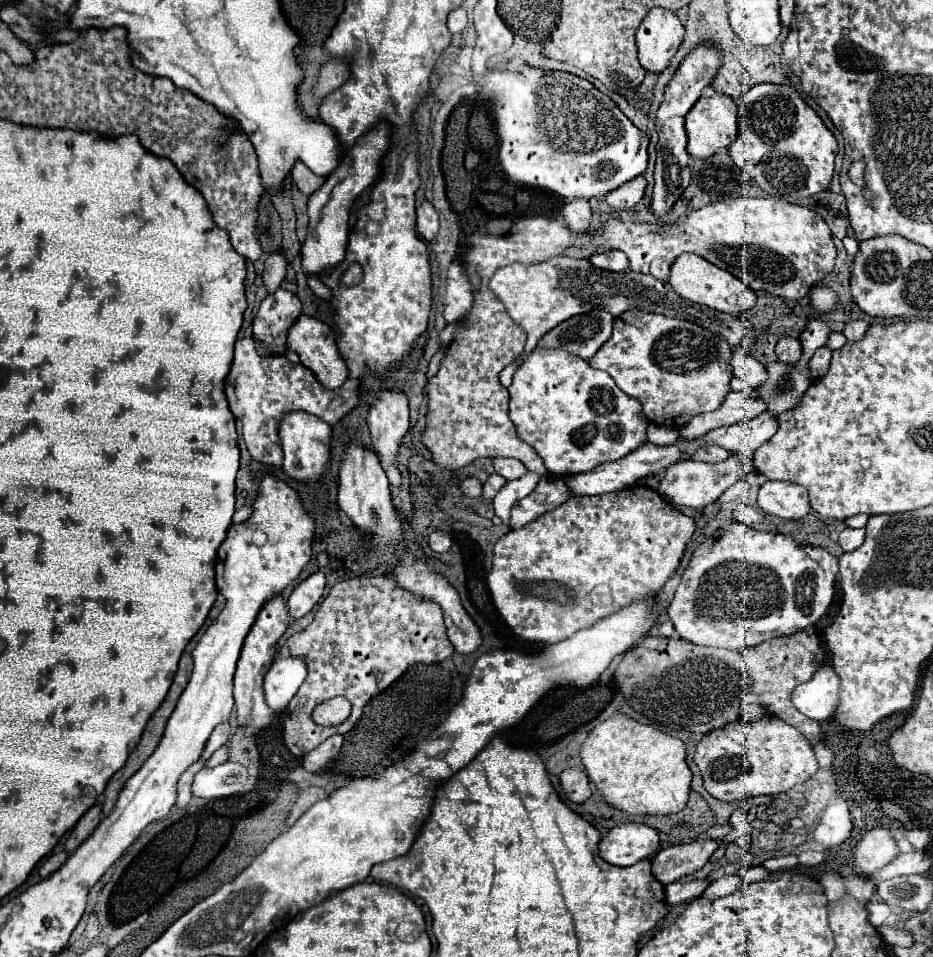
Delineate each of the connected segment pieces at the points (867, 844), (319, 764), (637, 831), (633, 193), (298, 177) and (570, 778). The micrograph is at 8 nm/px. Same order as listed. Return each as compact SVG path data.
M872 829L868 831L858 849L856 849L856 865L862 869L864 875L872 875L874 871L888 865L898 855L896 841L892 839L890 831L886 829Z
M332 735L326 741L322 741L316 749L312 749L310 753L304 755L302 759L302 767L308 773L318 773L320 769L324 769L334 757L338 757L342 747L342 735Z
M626 823L610 829L606 837L602 837L598 851L600 857L618 867L630 867L640 859L654 855L660 849L658 831L642 825L642 823Z
M640 175L640 177L634 177L632 181L620 185L612 193L608 193L604 199L616 211L632 209L644 197L644 189L646 189L646 179Z
M296 163L294 171L292 171L292 179L296 183L296 187L304 193L304 195L312 195L314 191L318 191L322 187L322 183L326 181L324 177L318 177L314 175L306 165L302 163Z
M566 769L560 773L560 787L568 801L572 803L584 803L590 795L590 781L582 769Z

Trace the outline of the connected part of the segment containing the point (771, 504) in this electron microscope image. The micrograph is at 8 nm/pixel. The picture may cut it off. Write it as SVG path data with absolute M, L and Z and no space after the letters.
M766 481L758 493L764 513L782 519L802 519L810 511L808 491L792 481Z

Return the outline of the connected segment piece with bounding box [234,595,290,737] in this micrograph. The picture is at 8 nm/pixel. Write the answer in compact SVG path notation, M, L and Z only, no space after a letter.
M276 595L272 601L268 601L260 609L250 633L244 639L240 659L238 659L238 667L236 667L236 675L234 675L234 699L236 699L238 723L244 725L244 731L246 731L248 737L256 735L260 729L270 725L274 721L274 717L276 717L276 711L268 709L268 705L264 701L262 681L264 681L264 675L266 675L266 671L272 665L272 659L276 655L276 643L286 633L288 623L290 623L290 615L288 615L286 603L284 603L284 599L280 595Z

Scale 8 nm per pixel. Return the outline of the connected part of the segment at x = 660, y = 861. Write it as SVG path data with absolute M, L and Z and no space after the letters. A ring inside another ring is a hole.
M696 839L684 845L672 845L658 851L652 859L652 875L662 883L672 883L684 875L690 875L704 867L710 855L716 851L714 839Z

